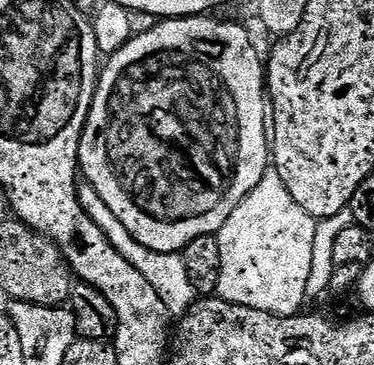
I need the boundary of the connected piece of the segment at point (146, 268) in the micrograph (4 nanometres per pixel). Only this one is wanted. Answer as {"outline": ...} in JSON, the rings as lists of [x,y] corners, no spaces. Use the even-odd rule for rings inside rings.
{"outline":[[[78,182],[77,196],[79,205],[83,205],[87,217],[91,217],[91,221],[95,221],[95,225],[99,225],[99,229],[103,229],[107,241],[111,241],[111,245],[115,245],[115,249],[119,249],[119,253],[123,253],[123,257],[127,257],[127,261],[131,261],[131,265],[135,265],[135,269],[139,269],[139,273],[143,273],[143,277],[147,277],[147,281],[151,281],[155,293],[159,293],[159,297],[163,297],[163,305],[167,305],[170,316],[185,315],[197,302],[199,296],[191,285],[191,277],[187,277],[187,267],[183,265],[180,254],[168,255],[152,251],[139,241],[135,241],[135,237],[131,237],[131,233],[127,233],[123,221],[119,221],[119,217],[115,217],[115,213],[111,213],[111,209],[107,209],[103,197],[99,197],[99,193],[95,193],[95,189],[90,183]]]}

